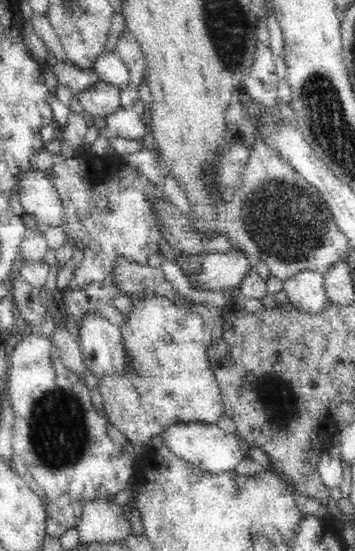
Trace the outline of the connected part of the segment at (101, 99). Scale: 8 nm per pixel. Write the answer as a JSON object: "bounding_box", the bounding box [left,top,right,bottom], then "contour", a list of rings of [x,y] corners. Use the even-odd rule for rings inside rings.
{"bounding_box":[76,82,121,119],"contour":[[[98,82],[96,86],[81,92],[76,96],[86,114],[92,114],[95,119],[106,119],[121,107],[120,91],[118,88],[105,83]]]}

